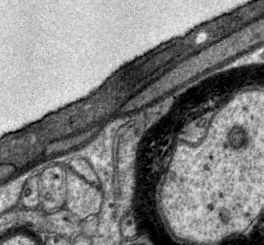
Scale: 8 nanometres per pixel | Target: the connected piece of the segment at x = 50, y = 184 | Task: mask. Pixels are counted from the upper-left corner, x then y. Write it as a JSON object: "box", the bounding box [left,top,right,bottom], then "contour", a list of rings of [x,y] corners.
{"box":[39,166,66,213],"contour":[[[53,166],[39,176],[40,209],[44,213],[54,212],[65,207],[66,180],[64,166]]]}

